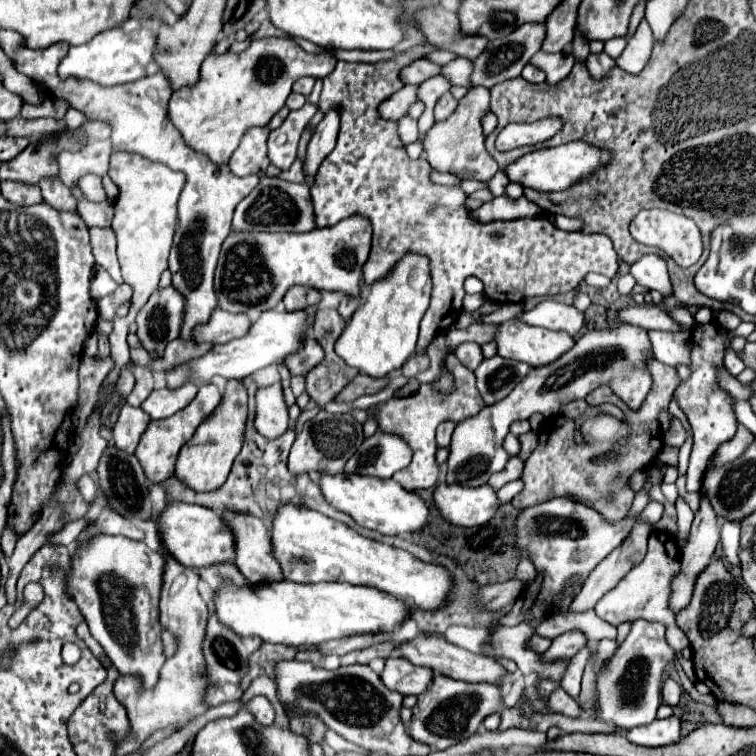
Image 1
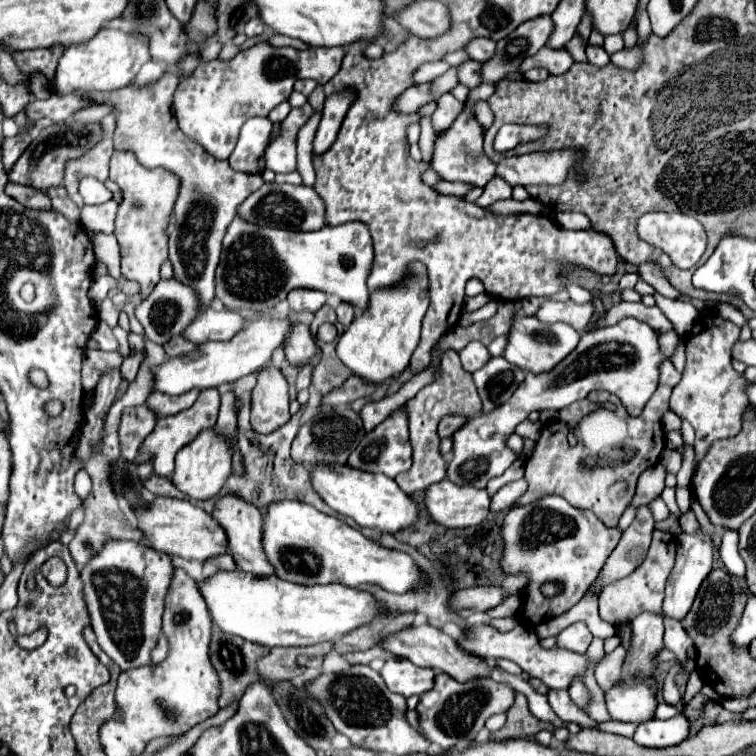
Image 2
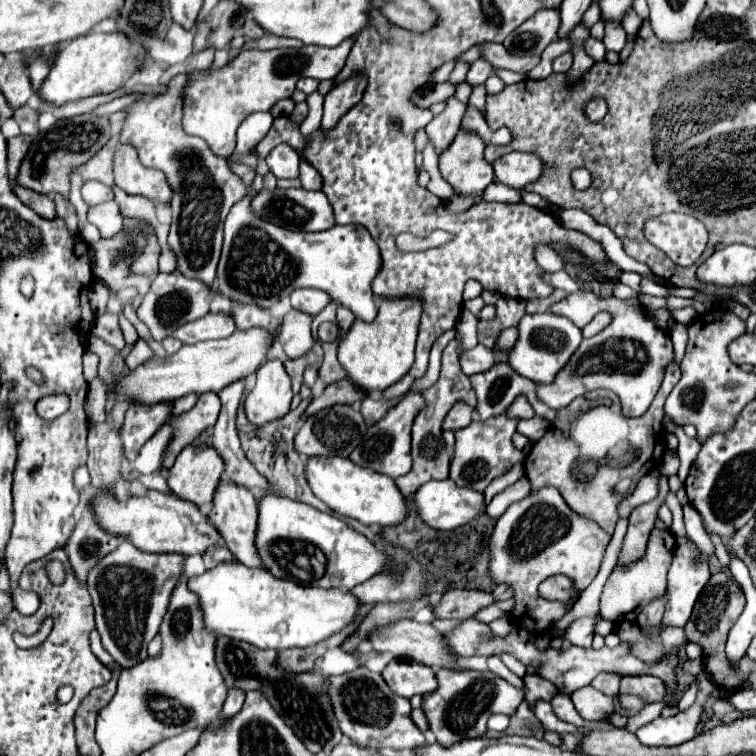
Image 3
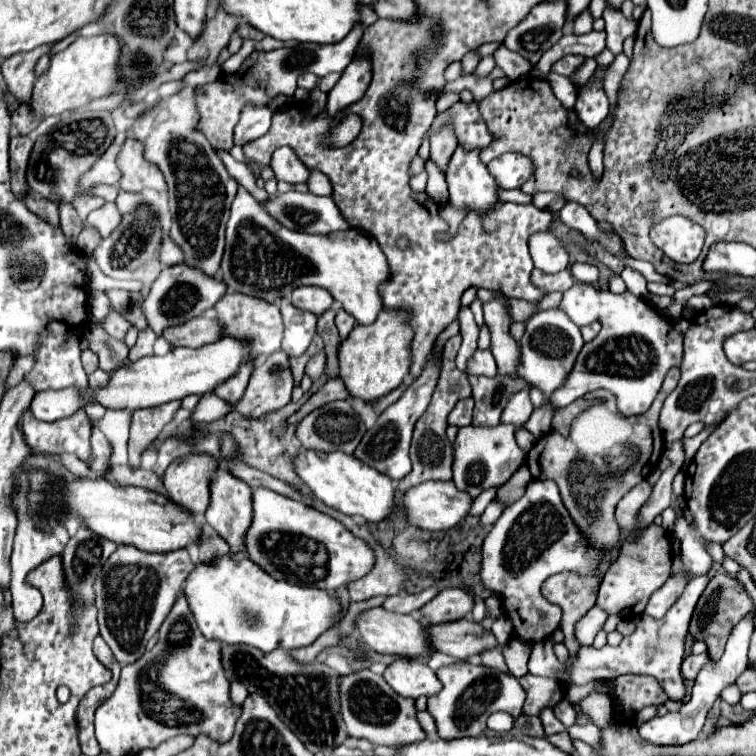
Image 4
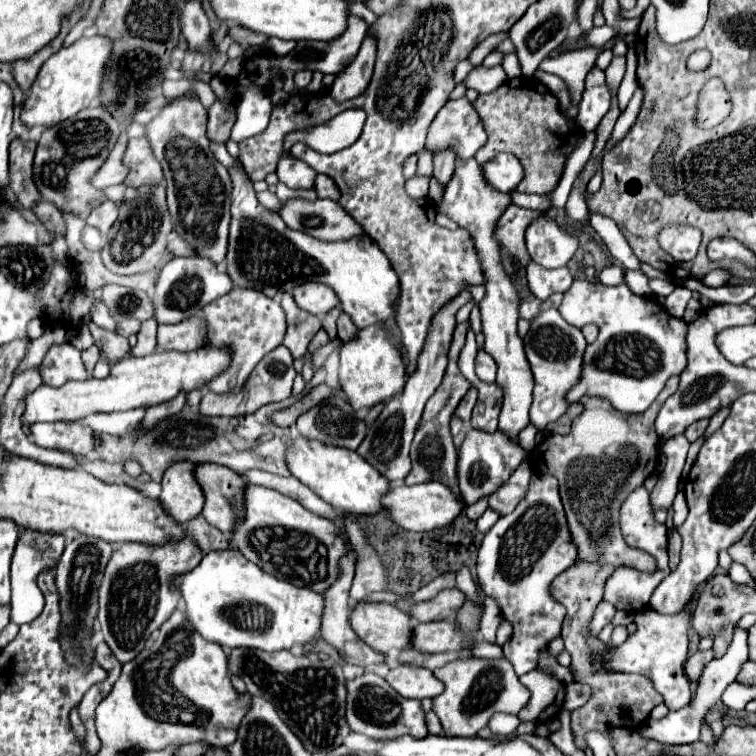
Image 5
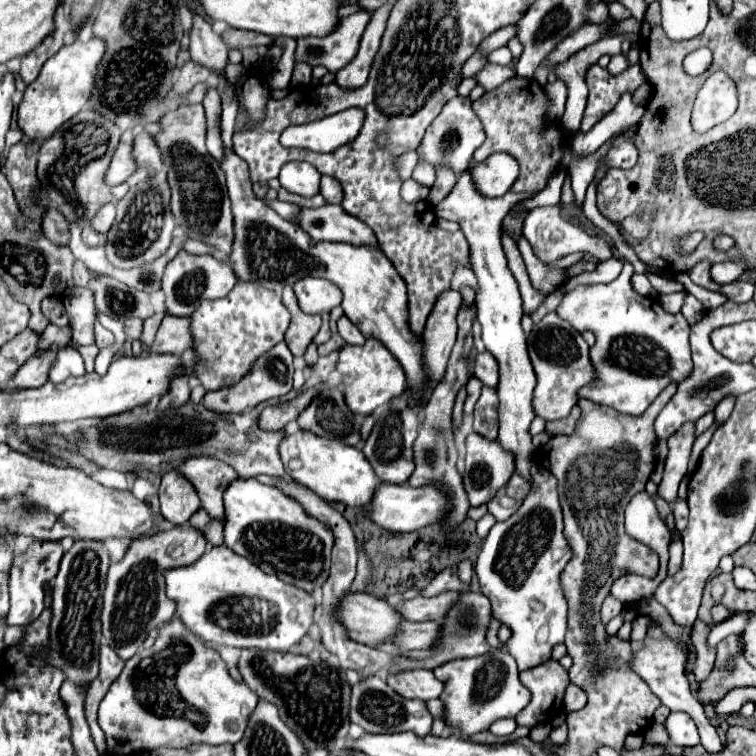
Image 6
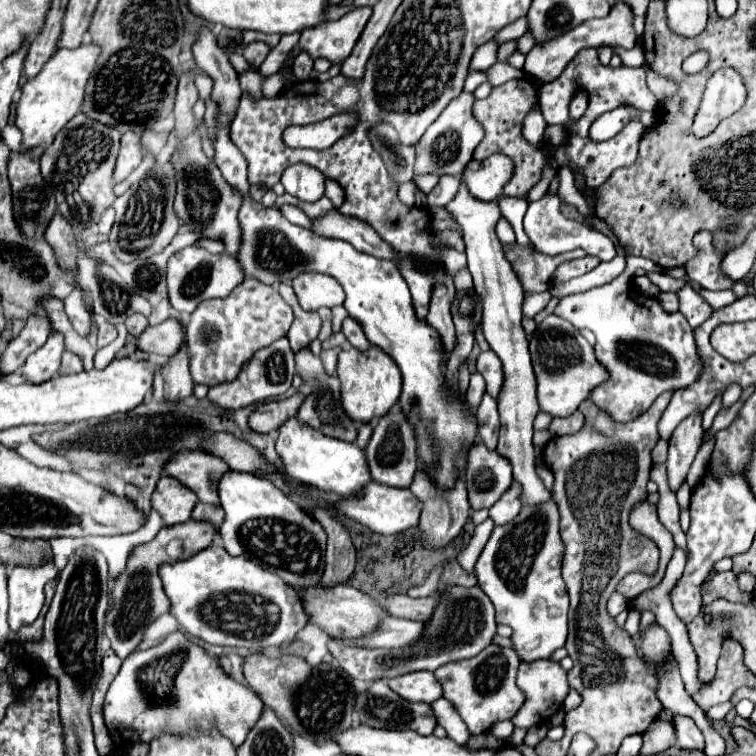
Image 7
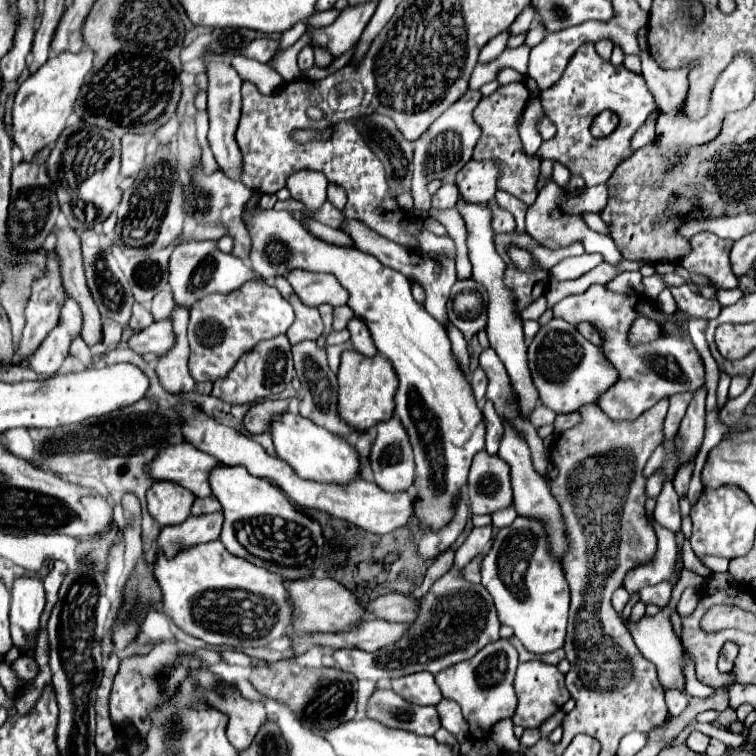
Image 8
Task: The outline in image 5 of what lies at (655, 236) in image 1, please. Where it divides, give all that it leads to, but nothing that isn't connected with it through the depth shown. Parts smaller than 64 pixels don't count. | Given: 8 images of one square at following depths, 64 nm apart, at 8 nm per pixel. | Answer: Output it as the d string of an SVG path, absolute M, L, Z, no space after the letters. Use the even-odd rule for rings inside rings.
M668 224L658 232L658 244L674 260L694 260L702 240L698 228L688 224Z

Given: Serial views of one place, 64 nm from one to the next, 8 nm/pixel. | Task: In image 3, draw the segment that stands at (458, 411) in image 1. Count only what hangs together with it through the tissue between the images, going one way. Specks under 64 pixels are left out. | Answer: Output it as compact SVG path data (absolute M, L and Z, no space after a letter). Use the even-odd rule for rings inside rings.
M450 340L450 344L444 348L442 354L442 372L438 382L422 392L426 406L416 414L414 418L414 426L412 426L412 460L414 466L408 474L396 478L396 484L400 488L400 492L404 496L410 496L416 492L416 488L420 488L422 484L426 484L428 480L444 480L448 478L448 466L450 466L450 456L446 454L444 448L444 440L442 440L442 420L448 414L448 410L456 404L456 402L466 402L468 406L476 408L476 392L470 384L470 378L462 372L460 364L458 364L458 342Z

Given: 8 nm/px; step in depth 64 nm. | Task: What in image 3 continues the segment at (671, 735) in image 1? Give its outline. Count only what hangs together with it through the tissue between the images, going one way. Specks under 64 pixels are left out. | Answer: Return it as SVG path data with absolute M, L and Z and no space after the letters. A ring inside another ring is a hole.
M700 672L698 678L700 678L700 692L698 692L696 702L688 710L678 712L672 718L656 718L650 724L644 724L642 728L638 728L636 738L642 744L646 744L646 746L678 746L696 736L696 724L700 720L702 706L704 706L706 698L718 688L716 682L712 682L706 672Z

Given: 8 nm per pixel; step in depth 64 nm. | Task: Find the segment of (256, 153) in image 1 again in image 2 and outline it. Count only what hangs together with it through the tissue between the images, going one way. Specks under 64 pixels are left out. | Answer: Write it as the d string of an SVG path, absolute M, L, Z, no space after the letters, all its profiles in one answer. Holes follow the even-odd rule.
M250 118L242 130L234 152L230 154L230 166L244 174L262 174L266 168L264 152L272 132L268 118Z

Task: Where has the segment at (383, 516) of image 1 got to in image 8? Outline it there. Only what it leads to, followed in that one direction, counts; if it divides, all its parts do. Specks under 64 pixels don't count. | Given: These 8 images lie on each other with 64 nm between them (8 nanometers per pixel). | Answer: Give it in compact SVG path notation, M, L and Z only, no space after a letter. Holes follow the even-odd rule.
M286 412L272 420L270 432L278 458L292 466L300 478L316 480L322 484L352 484L352 480L360 478L360 454L356 448L350 446L344 438L316 426L312 420Z

